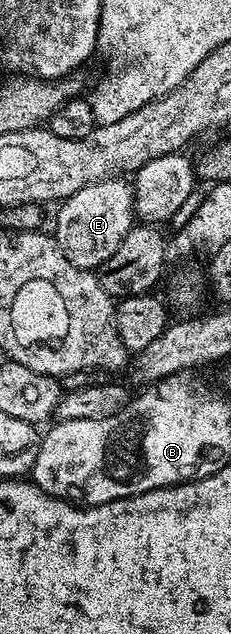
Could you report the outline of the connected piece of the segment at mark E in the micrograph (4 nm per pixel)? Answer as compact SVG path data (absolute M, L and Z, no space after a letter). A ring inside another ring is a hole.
M122 179L94 181L85 185L76 195L66 198L57 206L58 233L56 240L59 247L68 255L76 267L97 270L120 247L120 239L128 235L130 226L135 224L134 190Z

